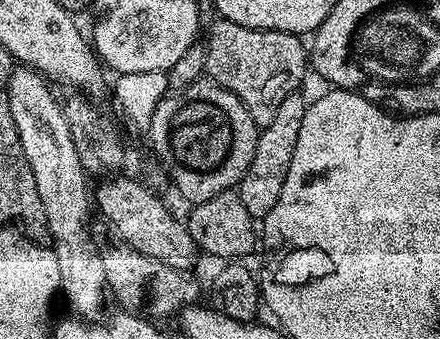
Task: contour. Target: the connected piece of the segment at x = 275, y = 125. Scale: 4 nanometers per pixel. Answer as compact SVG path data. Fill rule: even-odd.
M297 93L286 97L286 101L282 101L282 105L278 105L270 125L266 125L257 134L254 157L250 157L250 165L238 184L242 205L246 205L246 213L250 213L253 220L263 221L267 217L270 209L274 209L274 204L278 202L279 195L282 194L282 185L286 185L286 173L290 173L290 161L294 161L294 145L298 145L298 133L302 130L302 117L306 117L306 109L308 108L308 103L302 95Z

